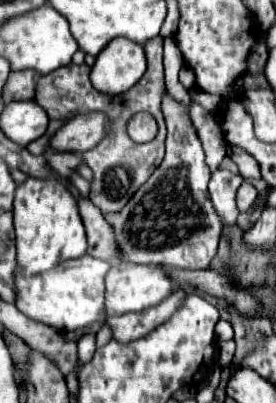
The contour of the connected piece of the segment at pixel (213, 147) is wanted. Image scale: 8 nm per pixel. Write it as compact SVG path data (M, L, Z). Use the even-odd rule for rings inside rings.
M194 103L190 107L190 117L206 153L206 165L210 165L210 171L214 173L220 169L220 163L226 157L226 145L222 143L222 133L218 133L218 123L214 123L214 115L210 111Z

